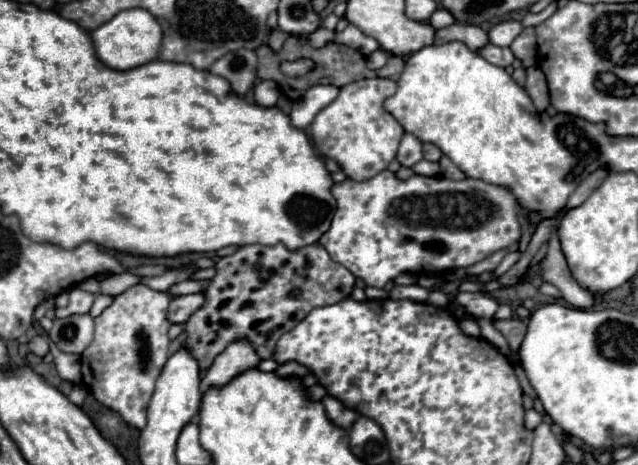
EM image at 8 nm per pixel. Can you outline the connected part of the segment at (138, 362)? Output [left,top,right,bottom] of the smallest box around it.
[81,284,171,428]

